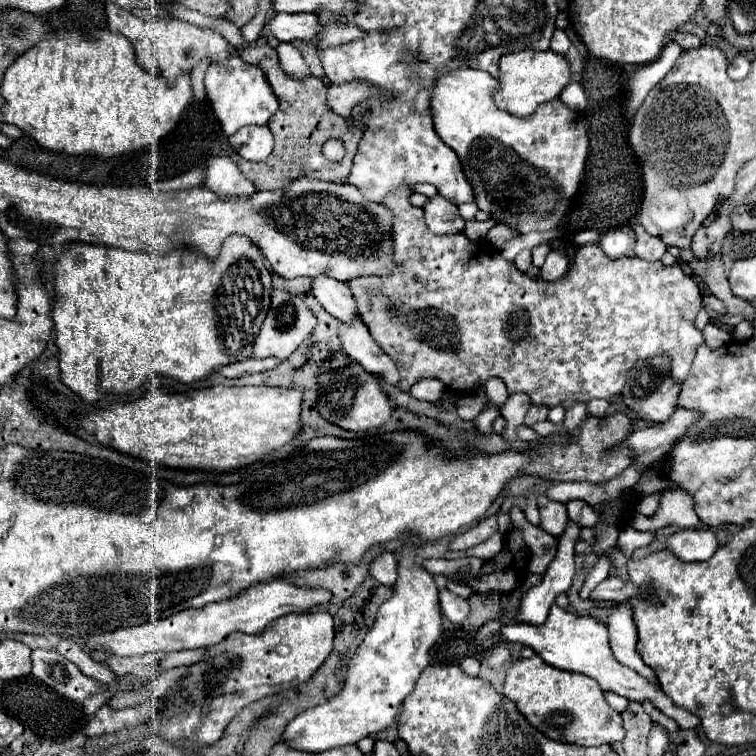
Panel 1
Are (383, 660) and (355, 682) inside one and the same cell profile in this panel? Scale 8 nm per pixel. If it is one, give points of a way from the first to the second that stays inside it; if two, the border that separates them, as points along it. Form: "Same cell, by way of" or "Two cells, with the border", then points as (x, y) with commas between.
Same cell, by way of (368, 672)

